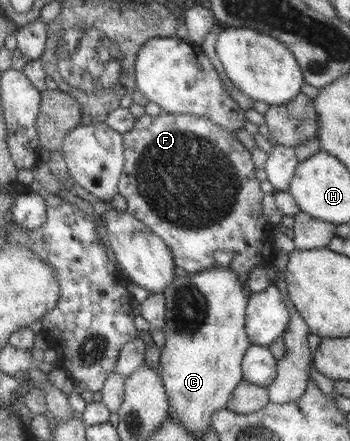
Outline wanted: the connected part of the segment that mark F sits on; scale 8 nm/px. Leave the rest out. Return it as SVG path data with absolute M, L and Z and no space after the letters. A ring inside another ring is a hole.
M144 114L124 135L126 165L119 192L127 198L127 211L166 242L174 254L175 267L190 274L218 267L228 269L242 282L243 292L249 296L246 282L250 271L271 264L276 250L272 243L273 224L261 213L264 194L259 189L260 182L255 179L251 154L245 146L227 129L194 114Z

